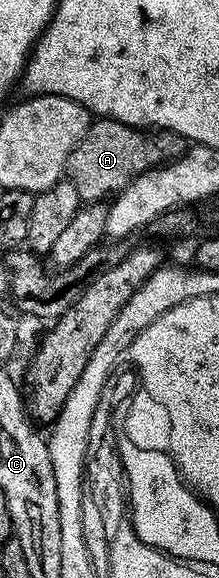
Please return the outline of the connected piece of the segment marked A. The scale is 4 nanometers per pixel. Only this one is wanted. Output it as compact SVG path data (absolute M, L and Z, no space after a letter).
M111 117L92 120L87 133L69 155L65 170L66 180L77 187L80 202L95 203L103 196L122 191L137 175L157 169L168 161L174 161L189 148L180 133L148 131L137 125L126 125Z

